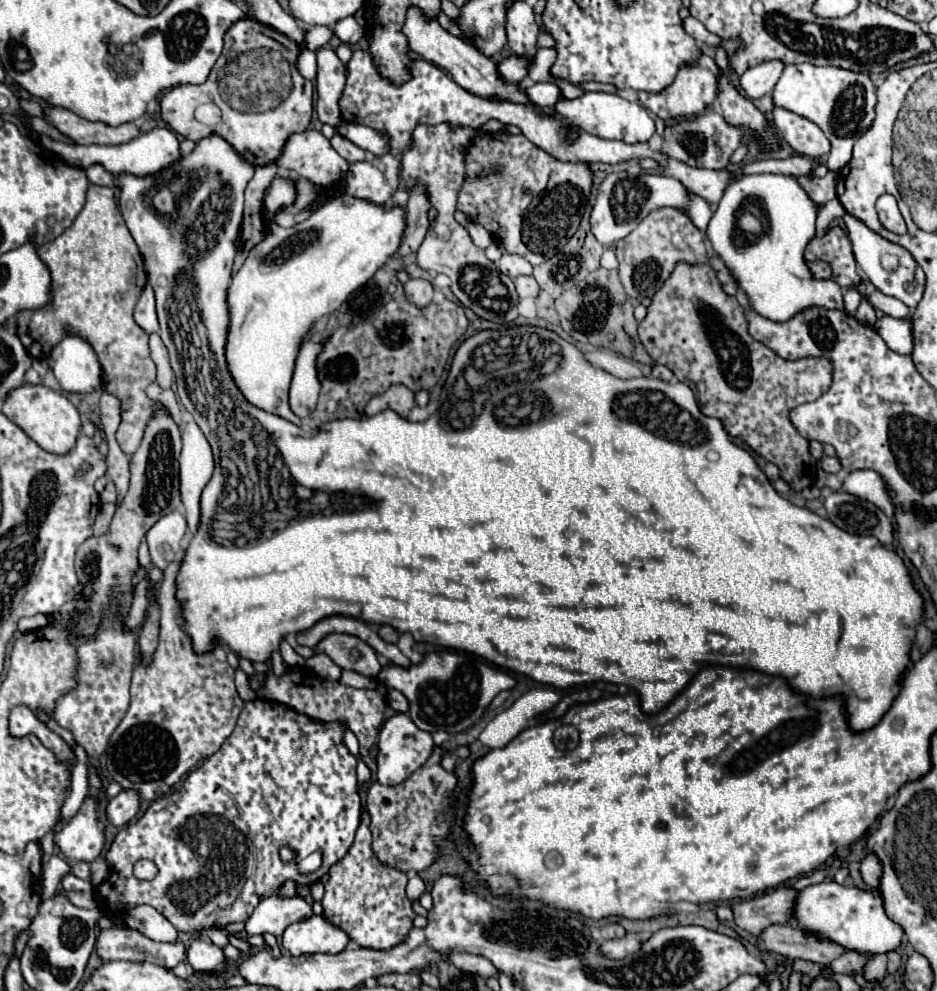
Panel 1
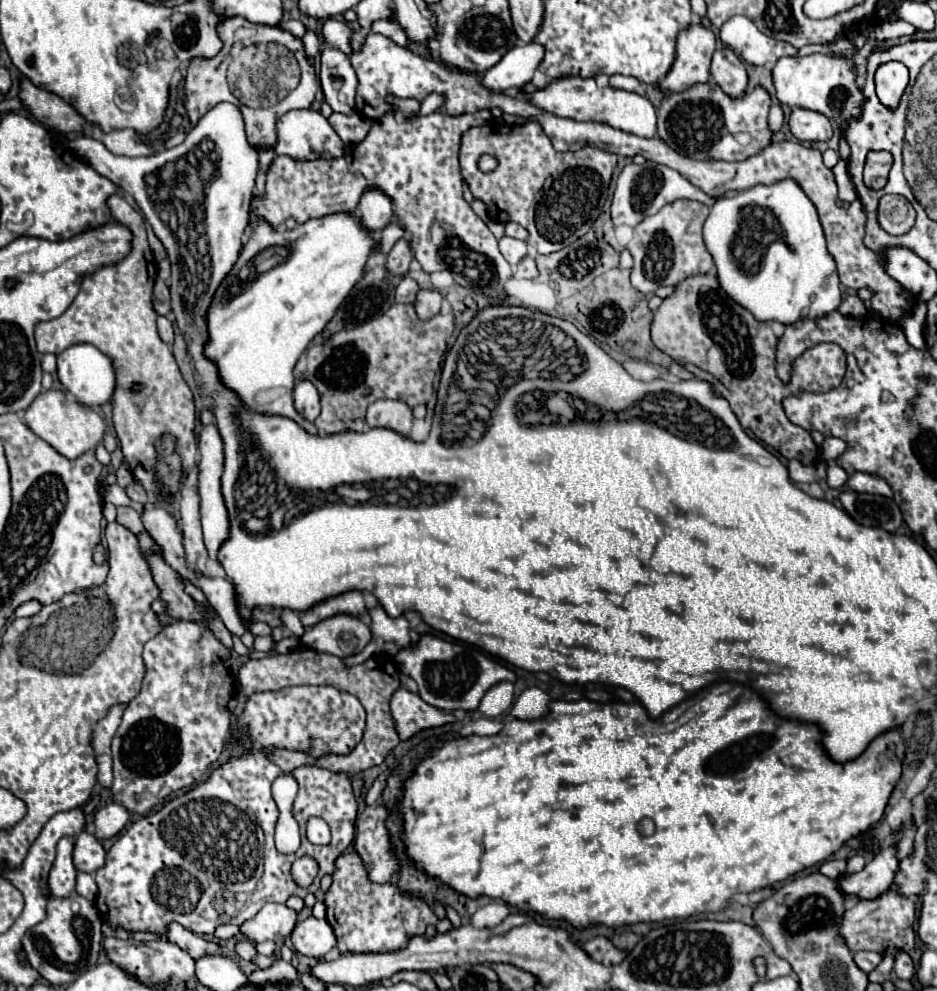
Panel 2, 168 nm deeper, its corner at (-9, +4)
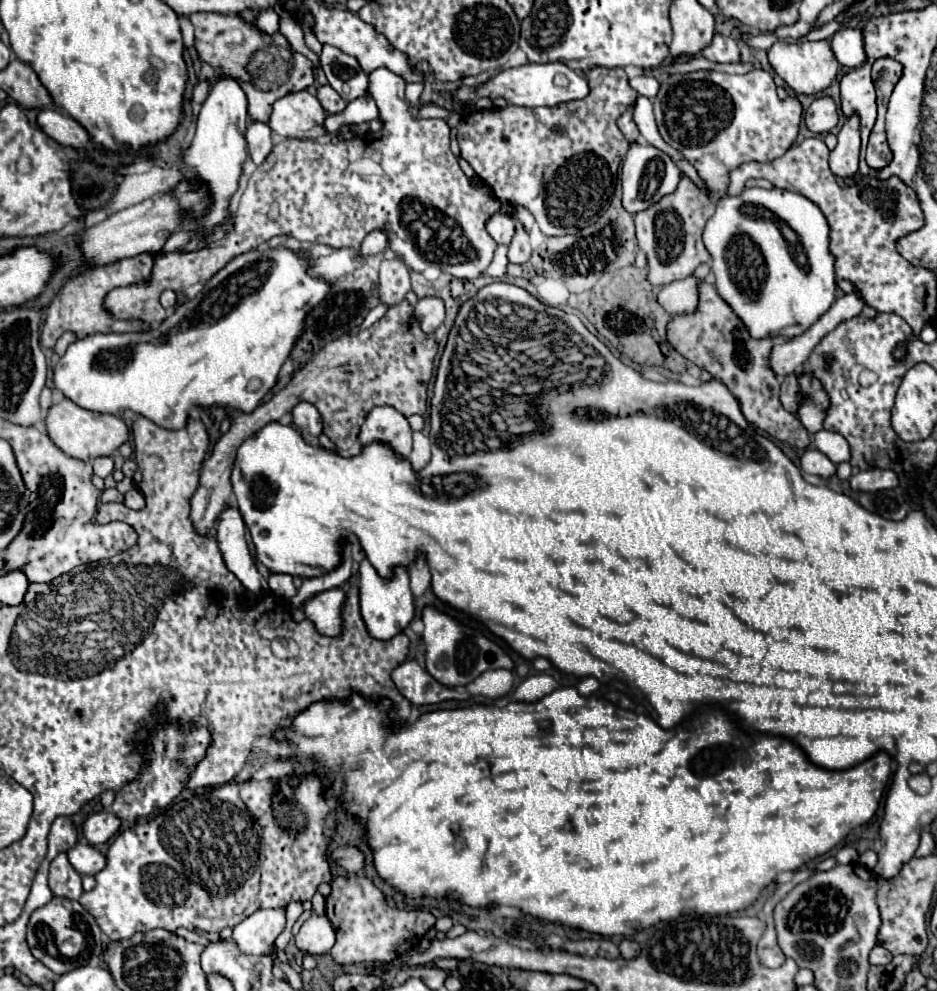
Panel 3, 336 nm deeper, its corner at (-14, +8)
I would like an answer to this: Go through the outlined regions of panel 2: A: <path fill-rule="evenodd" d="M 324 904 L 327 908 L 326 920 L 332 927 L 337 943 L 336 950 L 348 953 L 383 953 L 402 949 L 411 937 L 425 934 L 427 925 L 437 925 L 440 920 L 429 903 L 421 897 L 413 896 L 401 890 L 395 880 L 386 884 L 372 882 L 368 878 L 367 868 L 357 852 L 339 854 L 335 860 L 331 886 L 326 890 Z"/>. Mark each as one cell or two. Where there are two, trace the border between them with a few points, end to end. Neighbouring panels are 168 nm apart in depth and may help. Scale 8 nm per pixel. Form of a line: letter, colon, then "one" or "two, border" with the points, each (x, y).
A: one

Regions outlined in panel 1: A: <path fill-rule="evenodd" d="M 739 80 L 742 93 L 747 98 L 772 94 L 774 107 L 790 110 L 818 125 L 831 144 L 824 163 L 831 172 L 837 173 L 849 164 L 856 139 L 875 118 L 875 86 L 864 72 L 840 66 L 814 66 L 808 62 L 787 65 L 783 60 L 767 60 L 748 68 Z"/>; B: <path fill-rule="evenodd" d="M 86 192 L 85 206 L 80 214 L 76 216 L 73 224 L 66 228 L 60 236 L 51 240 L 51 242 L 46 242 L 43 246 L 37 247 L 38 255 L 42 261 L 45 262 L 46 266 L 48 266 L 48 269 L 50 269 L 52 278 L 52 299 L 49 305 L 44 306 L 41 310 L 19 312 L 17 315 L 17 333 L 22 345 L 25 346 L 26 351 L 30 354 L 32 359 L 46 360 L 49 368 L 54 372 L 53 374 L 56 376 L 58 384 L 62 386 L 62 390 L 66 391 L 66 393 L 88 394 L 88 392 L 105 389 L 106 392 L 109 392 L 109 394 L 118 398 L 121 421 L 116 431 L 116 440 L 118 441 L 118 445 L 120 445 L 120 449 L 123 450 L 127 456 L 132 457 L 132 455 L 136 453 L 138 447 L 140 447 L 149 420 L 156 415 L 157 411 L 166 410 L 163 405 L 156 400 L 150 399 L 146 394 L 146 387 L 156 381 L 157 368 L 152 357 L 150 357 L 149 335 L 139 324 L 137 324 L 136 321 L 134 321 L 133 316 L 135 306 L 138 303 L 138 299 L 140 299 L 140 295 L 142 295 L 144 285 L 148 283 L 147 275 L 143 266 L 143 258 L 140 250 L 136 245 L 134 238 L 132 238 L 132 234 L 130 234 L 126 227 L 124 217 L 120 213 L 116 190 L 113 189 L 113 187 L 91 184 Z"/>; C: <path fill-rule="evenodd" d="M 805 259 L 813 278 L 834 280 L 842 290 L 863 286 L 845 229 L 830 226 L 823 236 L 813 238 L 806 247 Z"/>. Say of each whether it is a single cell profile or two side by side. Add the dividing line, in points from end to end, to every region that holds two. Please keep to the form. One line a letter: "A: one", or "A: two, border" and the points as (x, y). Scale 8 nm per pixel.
A: two, border (787, 65), (783, 68), (773, 85), (772, 93)
B: two, border (46, 358), (67, 335), (81, 337), (93, 349), (101, 367), (103, 388)
C: two, border (808, 263), (816, 259), (825, 261), (830, 268), (831, 278)

